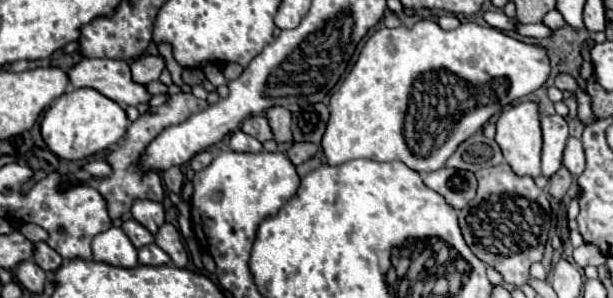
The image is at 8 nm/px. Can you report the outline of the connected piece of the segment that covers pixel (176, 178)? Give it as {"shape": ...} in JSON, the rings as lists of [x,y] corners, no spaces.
{"shape":[[[178,166],[168,168],[168,170],[162,174],[162,180],[164,180],[164,186],[166,186],[170,192],[180,194],[182,184],[184,184],[184,176],[182,176],[182,172],[180,172]]]}

